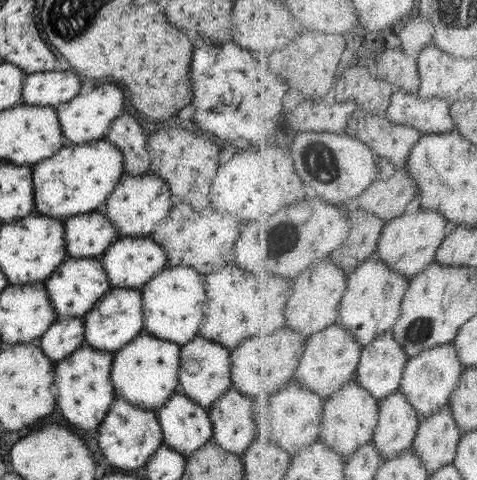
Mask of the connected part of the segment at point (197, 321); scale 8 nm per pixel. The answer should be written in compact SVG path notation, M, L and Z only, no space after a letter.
M189 265L163 267L139 288L142 296L143 332L184 345L191 340L204 320L205 287L202 276Z

